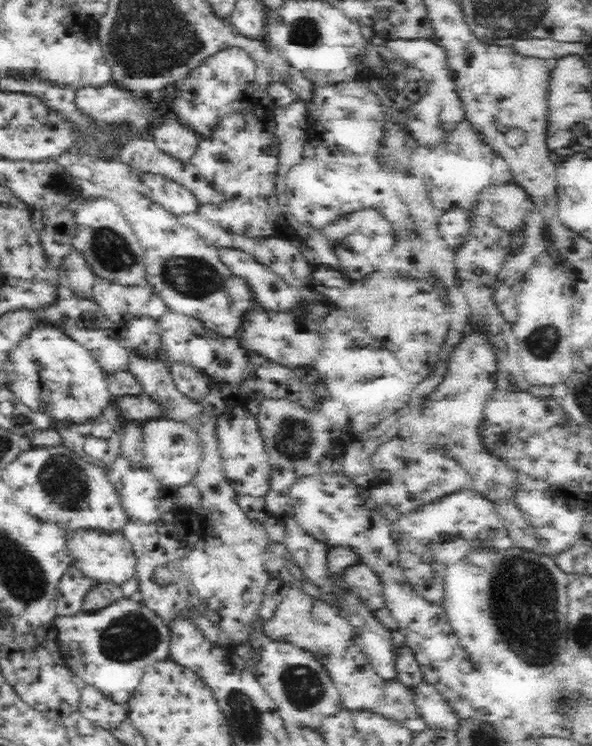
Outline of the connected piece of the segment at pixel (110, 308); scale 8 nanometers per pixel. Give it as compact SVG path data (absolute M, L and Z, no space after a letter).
M98 278L90 291L100 306L100 318L111 326L138 316L157 319L167 311L164 300L150 284L123 285Z

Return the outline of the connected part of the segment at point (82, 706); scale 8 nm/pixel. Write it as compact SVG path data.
M90 685L82 688L78 708L85 718L105 729L116 728L126 720L126 708L122 704L116 704Z

